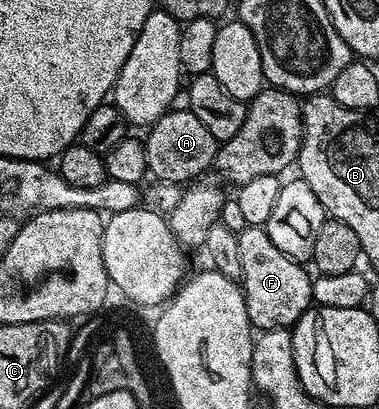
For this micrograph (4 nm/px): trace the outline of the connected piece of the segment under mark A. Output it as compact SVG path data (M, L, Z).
M168 110L148 129L144 137L147 154L148 175L161 182L184 185L198 179L200 172L210 171L217 156L219 141L195 118L191 111L174 112Z

